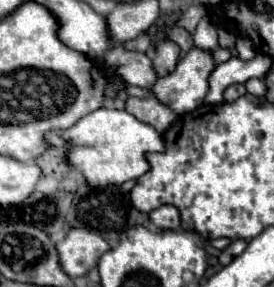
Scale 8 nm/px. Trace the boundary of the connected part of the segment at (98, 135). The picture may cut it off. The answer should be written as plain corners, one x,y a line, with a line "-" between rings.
100,107
82,119
78,119
70,129
62,131
60,137
68,143
64,161
80,171
88,185
92,187
108,187
120,185
130,179
138,179
150,167
144,157
148,151
164,151
162,135
150,125
138,121
126,111
118,111
112,107

